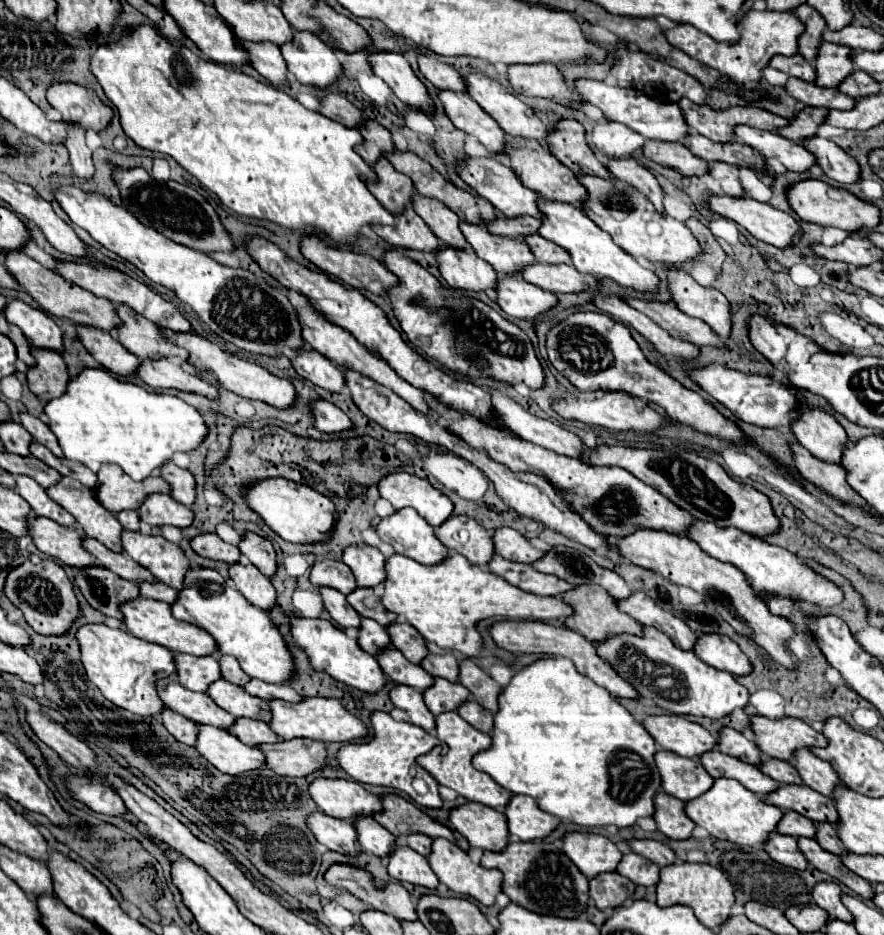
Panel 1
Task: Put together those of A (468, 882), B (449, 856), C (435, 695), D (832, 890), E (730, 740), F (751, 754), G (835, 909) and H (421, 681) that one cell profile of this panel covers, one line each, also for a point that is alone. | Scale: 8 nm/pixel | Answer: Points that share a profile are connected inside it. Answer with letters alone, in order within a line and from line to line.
A B
C
D G
E F
H

